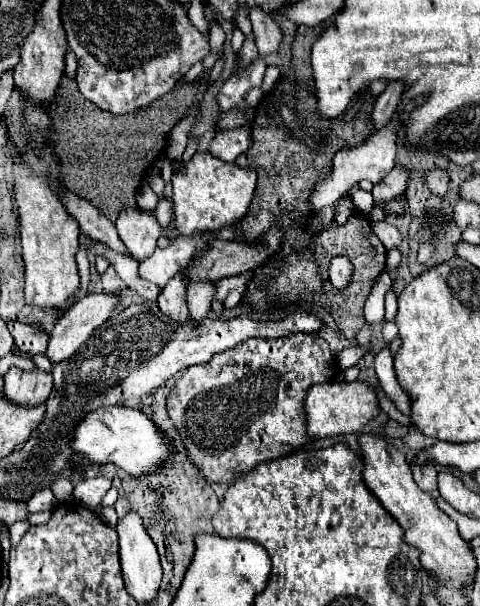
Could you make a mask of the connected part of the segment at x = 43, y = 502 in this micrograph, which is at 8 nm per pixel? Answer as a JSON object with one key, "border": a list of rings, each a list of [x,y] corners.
{"border":[[[49,489],[45,491],[37,491],[29,501],[27,501],[27,511],[35,513],[35,511],[53,511],[53,507],[57,505],[53,493]]]}

